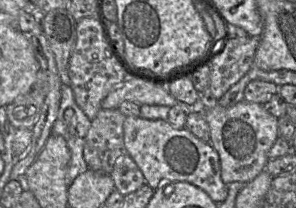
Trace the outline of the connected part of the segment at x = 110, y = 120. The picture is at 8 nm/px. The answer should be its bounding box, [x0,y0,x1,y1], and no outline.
[84,109,126,174]

